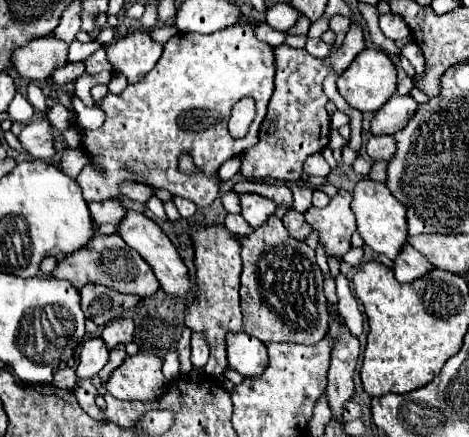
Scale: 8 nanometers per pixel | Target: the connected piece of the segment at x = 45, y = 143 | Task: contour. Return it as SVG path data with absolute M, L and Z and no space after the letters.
M46 120L26 124L22 128L22 132L18 134L18 140L20 140L22 148L28 152L28 156L32 156L32 158L48 160L54 154L54 144L52 144L52 136L50 136L50 124Z

